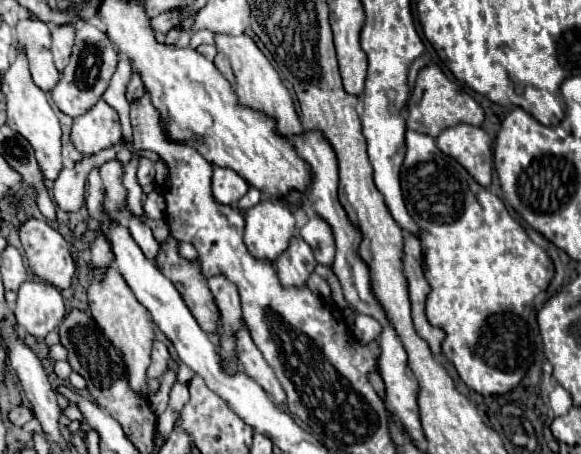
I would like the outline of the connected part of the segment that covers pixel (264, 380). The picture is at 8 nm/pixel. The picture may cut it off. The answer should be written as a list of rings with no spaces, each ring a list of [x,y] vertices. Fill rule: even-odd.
[[[244,322],[238,330],[238,334],[234,334],[234,340],[236,340],[236,352],[240,356],[240,364],[242,364],[244,372],[252,380],[256,380],[270,394],[270,398],[276,404],[282,404],[286,400],[286,394],[284,394],[274,370],[262,358],[262,352],[254,346],[254,342],[250,338],[250,332],[248,332],[248,326]]]

